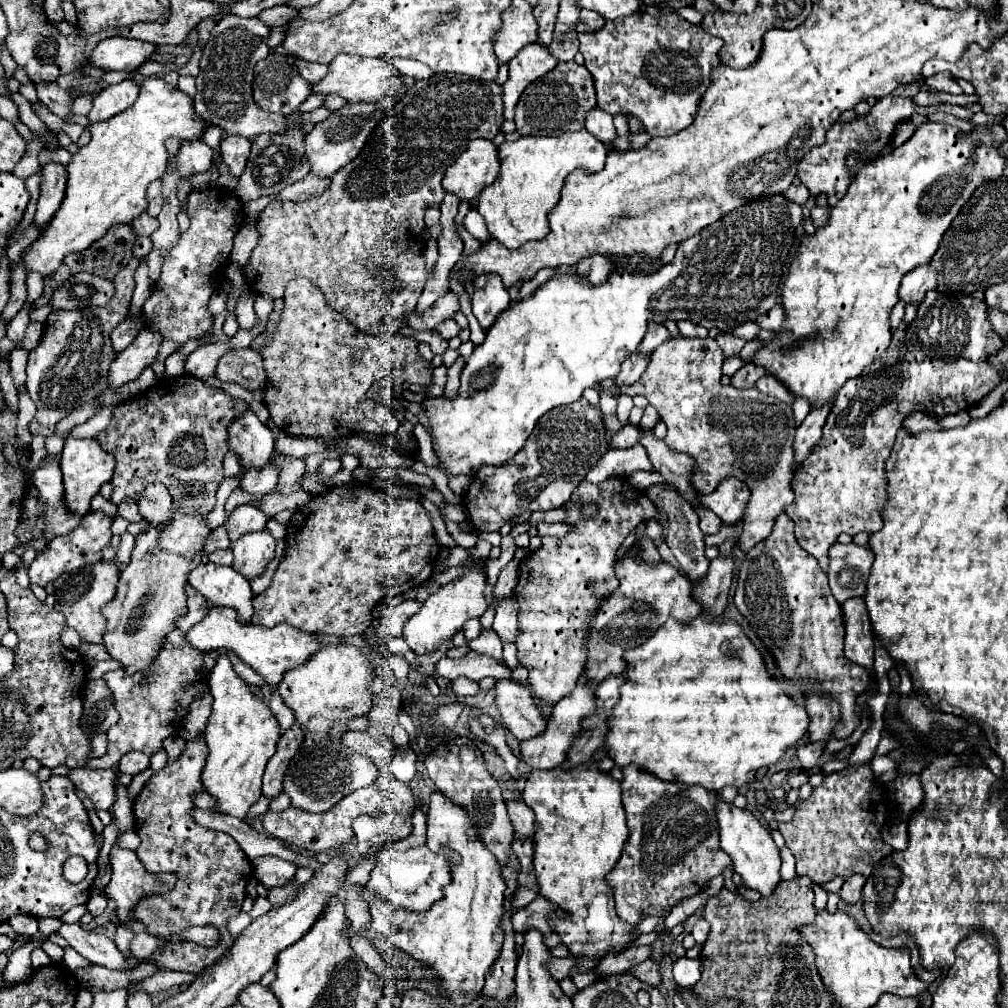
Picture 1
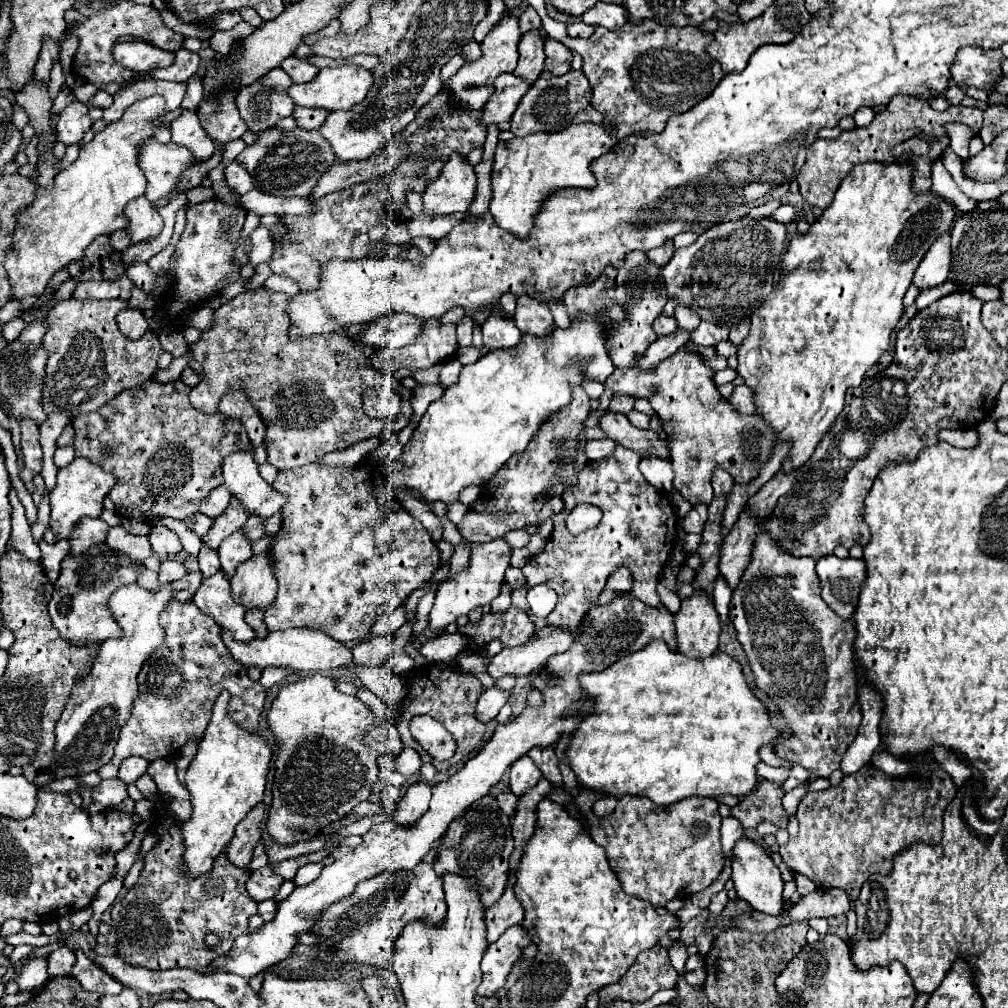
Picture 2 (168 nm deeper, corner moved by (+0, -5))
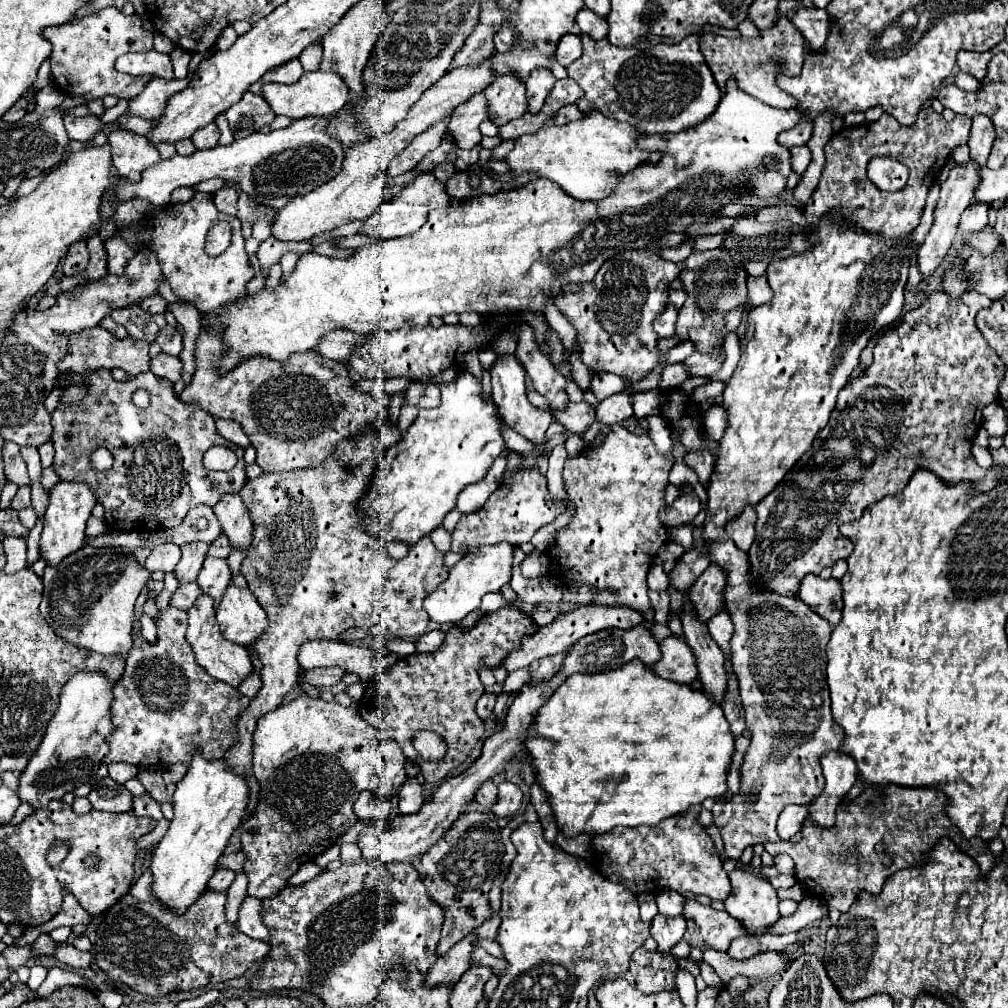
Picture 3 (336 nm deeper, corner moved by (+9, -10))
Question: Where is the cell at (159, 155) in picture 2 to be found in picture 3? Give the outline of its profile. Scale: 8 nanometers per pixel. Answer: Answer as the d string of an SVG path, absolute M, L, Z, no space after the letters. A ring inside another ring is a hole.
M112 131L108 135L108 143L112 149L112 165L122 177L134 183L140 179L142 169L160 161L158 151L142 135L130 131Z

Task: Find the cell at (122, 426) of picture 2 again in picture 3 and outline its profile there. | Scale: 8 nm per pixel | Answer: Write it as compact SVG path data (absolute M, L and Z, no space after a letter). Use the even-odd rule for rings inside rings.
M98 369L98 373L90 373L86 379L90 385L90 393L82 405L58 405L52 413L52 443L56 449L54 457L54 471L62 481L76 481L88 483L94 489L96 501L104 505L104 523L110 531L132 531L132 533L150 533L162 531L168 527L176 527L184 521L188 511L198 505L214 507L222 493L238 493L246 483L246 463L244 463L244 449L238 445L228 443L222 439L214 427L214 417L200 419L198 407L186 405L172 393L172 383L168 379L156 377L154 373L140 373L126 381L116 381L110 371ZM138 389L146 389L150 393L148 409L140 409L134 405L132 395ZM212 445L226 445L236 451L238 463L232 471L210 471L202 465L202 455ZM98 447L106 447L112 457L114 465L108 471L96 471L90 463L92 453Z

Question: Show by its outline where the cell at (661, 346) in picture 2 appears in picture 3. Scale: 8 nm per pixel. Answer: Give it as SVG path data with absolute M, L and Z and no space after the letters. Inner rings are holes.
M688 297L680 309L680 317L676 323L676 335L686 341L688 339L688 327L700 325L700 323L702 323L700 305L698 305L698 301L694 301L694 297Z

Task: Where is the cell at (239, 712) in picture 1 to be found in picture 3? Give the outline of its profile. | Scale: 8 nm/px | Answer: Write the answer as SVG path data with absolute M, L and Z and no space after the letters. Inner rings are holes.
M196 753L186 777L176 785L172 805L174 819L162 841L152 849L150 873L154 879L154 897L172 913L182 915L206 891L206 883L216 871L218 857L234 829L242 823L248 805L248 783L230 773L222 759L206 761Z

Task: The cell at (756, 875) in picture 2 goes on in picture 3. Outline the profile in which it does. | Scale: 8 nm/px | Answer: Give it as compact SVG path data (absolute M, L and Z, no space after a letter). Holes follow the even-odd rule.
M734 869L730 873L732 893L724 901L726 911L742 923L748 935L764 935L780 919L776 889L750 871Z

